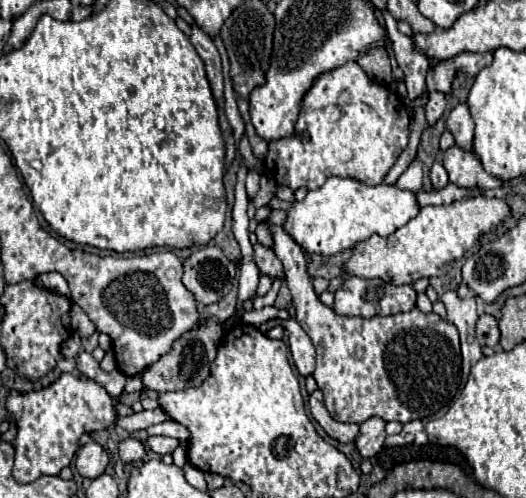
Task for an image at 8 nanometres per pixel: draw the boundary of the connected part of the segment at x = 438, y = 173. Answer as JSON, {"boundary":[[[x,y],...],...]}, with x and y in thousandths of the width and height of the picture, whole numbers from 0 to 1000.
{"boundary":[[[829,323],[829,327],[821,331],[821,339],[817,339],[817,359],[821,359],[821,371],[825,371],[829,380],[840,380],[840,376],[852,371],[852,347],[848,347],[848,339],[844,339],[844,331],[840,331],[837,323]]]}

